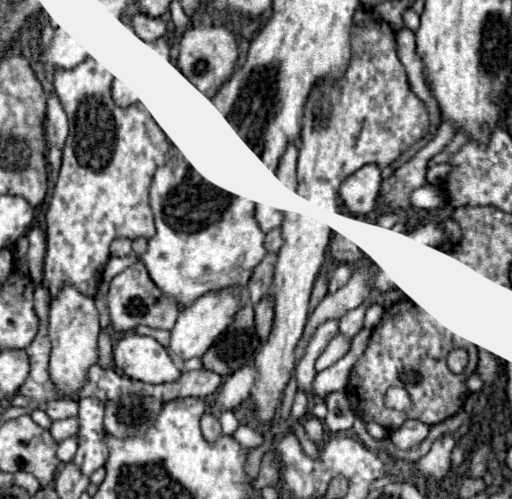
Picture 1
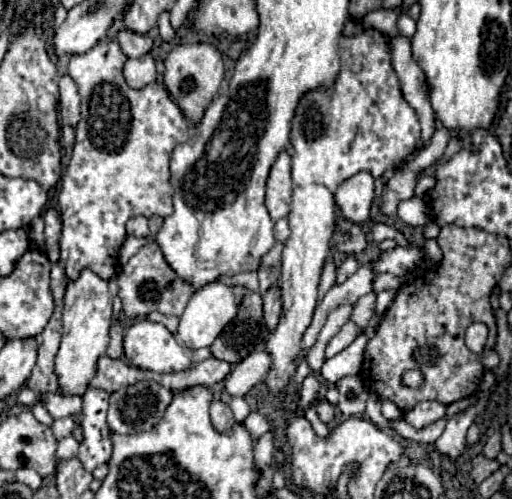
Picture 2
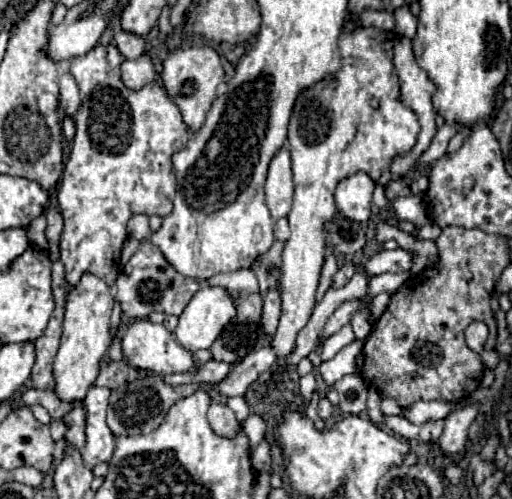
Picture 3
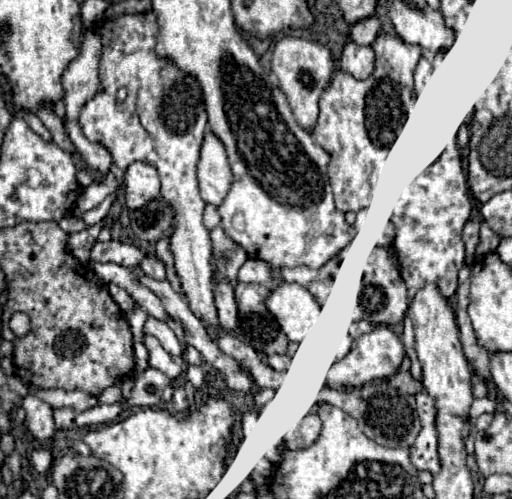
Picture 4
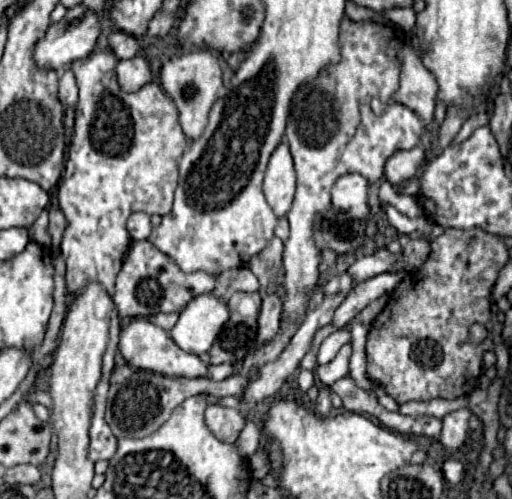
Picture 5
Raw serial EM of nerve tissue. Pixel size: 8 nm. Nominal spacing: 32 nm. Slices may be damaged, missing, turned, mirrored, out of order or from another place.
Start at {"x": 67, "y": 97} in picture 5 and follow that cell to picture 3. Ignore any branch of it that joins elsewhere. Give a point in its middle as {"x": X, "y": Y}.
{"x": 69, "y": 99}

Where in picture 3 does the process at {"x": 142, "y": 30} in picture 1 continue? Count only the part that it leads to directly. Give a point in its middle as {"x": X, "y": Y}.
{"x": 131, "y": 46}

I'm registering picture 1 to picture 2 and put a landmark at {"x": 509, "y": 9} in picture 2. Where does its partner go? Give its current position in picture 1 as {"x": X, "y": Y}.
{"x": 511, "y": 6}

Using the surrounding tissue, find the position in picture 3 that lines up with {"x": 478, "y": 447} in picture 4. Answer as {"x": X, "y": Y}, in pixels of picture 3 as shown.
{"x": 47, "y": 438}

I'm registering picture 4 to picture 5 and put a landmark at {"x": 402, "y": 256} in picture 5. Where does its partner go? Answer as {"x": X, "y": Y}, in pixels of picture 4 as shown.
{"x": 95, "y": 247}

